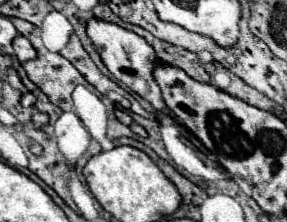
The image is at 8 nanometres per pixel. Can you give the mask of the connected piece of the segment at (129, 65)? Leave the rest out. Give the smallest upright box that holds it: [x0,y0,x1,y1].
[86,18,176,120]

